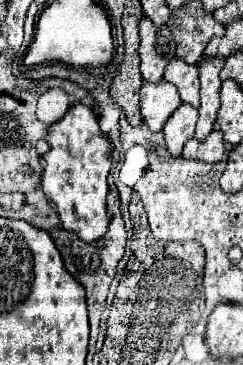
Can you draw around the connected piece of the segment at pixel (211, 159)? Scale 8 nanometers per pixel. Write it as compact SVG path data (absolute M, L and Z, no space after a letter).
M212 131L206 141L190 139L184 145L182 151L184 159L196 159L196 161L206 161L206 163L218 163L224 157L224 139L222 133Z

